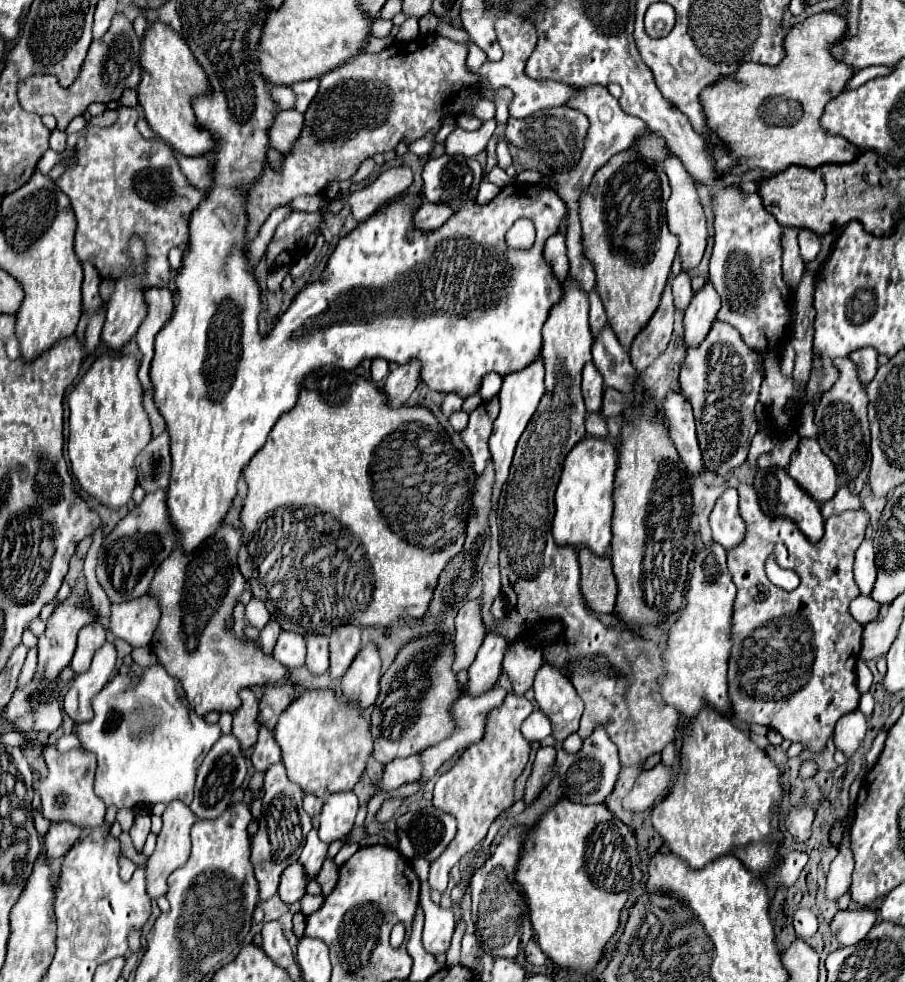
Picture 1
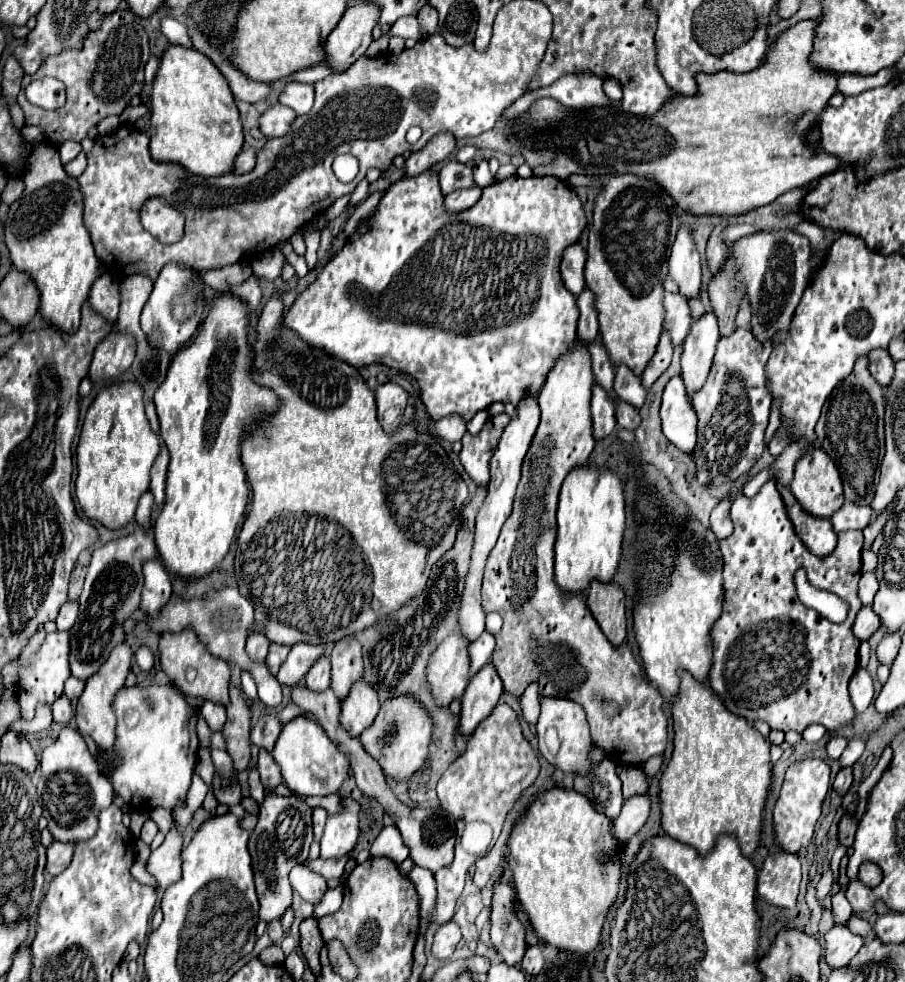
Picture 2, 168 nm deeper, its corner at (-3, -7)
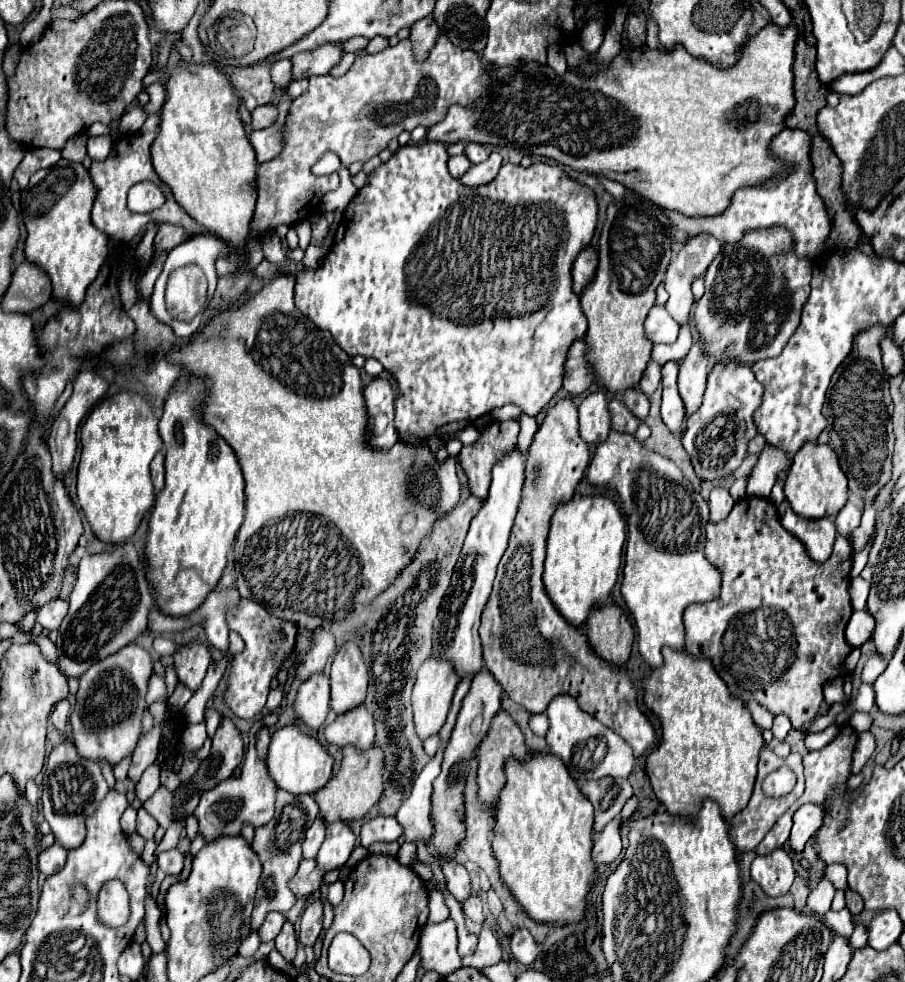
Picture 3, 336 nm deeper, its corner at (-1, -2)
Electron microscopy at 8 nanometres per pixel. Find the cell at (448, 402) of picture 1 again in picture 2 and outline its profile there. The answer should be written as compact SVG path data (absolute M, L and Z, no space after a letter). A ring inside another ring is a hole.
M447 416L447 418L437 420L435 430L437 430L437 434L439 434L441 438L445 438L445 440L449 440L449 442L455 442L455 440L461 440L463 434L467 432L465 424L467 424L467 422L463 422L461 416Z

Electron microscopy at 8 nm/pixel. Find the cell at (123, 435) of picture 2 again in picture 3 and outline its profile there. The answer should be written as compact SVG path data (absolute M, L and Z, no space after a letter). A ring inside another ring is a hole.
M117 393L107 399L103 399L95 409L89 413L81 427L81 461L79 461L79 473L77 473L77 497L79 505L91 525L93 535L103 543L119 545L125 539L129 539L143 515L153 507L155 493L153 483L149 475L149 463L157 455L157 451L163 447L163 441L157 431L159 419L153 415L149 401L139 393Z

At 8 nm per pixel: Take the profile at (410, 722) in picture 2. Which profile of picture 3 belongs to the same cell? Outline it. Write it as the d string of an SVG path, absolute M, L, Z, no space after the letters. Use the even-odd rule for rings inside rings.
M351 747L343 749L343 761L341 767L337 771L337 775L333 775L325 787L321 787L313 797L319 805L319 815L323 819L325 825L333 823L333 821L357 821L363 819L373 805L381 799L383 793L383 753L381 749L373 747L369 749L369 753L357 753Z

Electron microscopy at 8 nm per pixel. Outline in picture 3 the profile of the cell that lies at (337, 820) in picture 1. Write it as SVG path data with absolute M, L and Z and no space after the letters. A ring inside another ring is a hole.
M345 821L331 823L327 827L327 837L317 855L317 869L329 873L333 869L345 867L351 851L355 849L355 835Z

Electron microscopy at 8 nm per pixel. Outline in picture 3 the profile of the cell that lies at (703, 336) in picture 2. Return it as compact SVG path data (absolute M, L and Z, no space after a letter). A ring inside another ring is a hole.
M695 343L689 355L679 365L679 395L685 403L687 417L691 417L691 413L701 407L709 371L711 371L709 357L705 357L701 343Z

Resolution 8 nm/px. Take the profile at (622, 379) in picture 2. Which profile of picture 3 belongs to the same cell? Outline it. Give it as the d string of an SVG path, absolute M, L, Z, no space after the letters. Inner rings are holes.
M629 389L623 393L623 405L639 419L645 419L649 415L649 399L639 389Z

